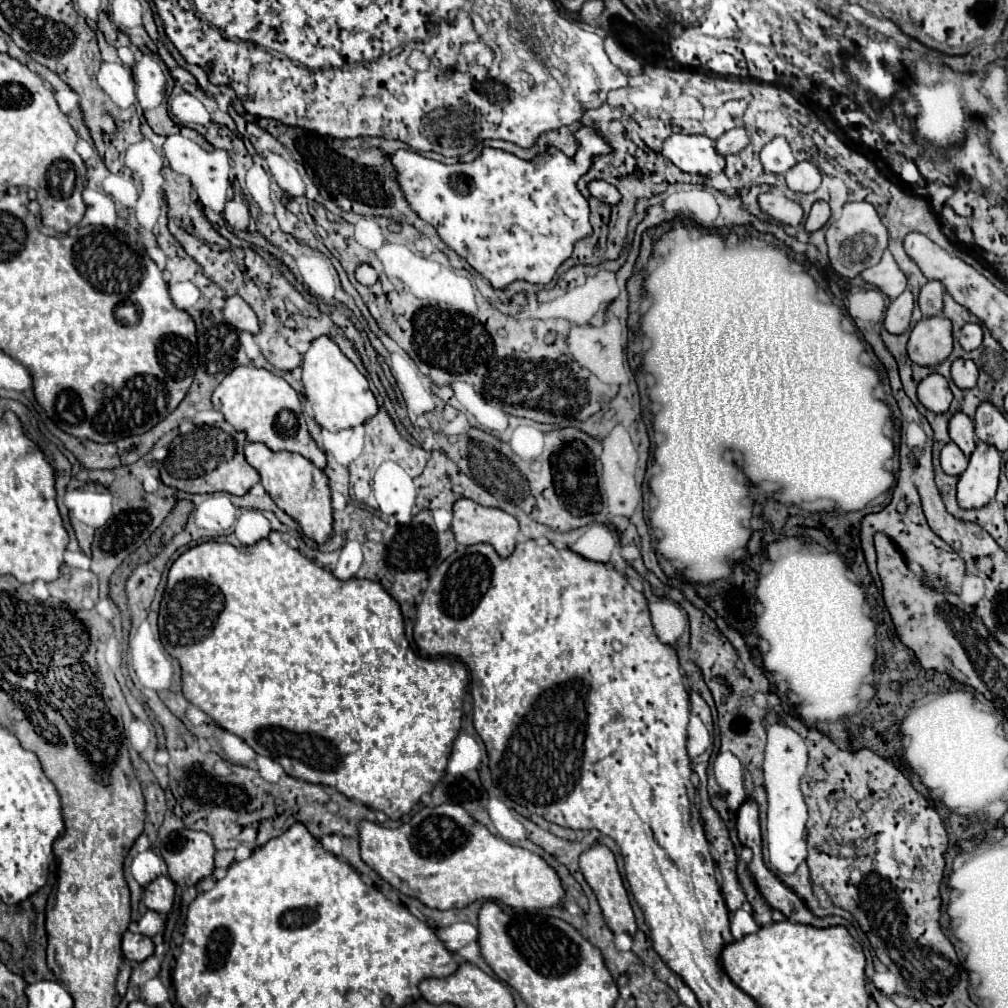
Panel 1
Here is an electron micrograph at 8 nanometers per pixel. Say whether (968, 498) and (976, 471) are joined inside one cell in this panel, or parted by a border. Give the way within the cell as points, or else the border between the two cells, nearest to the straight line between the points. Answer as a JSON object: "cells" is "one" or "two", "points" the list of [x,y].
{"cells":"one","points":[[979,486]]}

